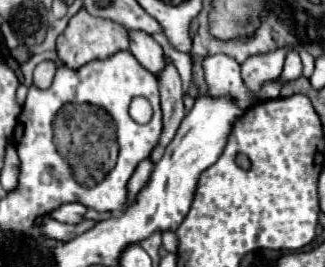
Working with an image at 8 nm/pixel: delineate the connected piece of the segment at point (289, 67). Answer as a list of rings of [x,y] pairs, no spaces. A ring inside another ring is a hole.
[[[291,50],[291,52],[287,54],[287,58],[285,58],[283,72],[281,72],[281,76],[279,76],[277,80],[283,82],[283,84],[287,84],[287,82],[299,78],[299,76],[301,76],[301,70],[303,70],[303,66],[301,66],[301,62],[299,62],[299,54]]]

